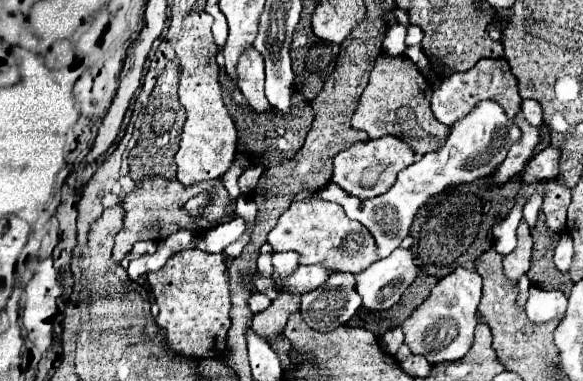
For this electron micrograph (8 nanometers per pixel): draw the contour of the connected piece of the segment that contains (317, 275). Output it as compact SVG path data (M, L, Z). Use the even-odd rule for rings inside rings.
M300 265L284 283L278 287L284 287L286 291L298 291L300 295L306 291L312 291L314 287L322 285L328 279L330 271L324 267L314 267L314 265Z

